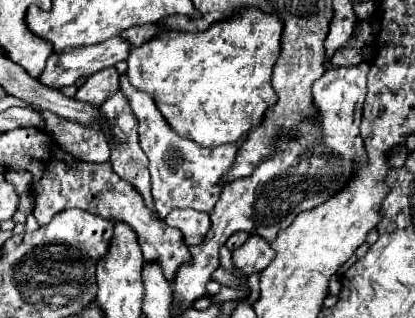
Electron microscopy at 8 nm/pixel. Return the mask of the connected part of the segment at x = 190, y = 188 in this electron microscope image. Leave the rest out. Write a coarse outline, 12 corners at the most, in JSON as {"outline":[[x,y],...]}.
{"outline":[[121,75],[153,205],[211,213],[237,145],[193,145]]}

